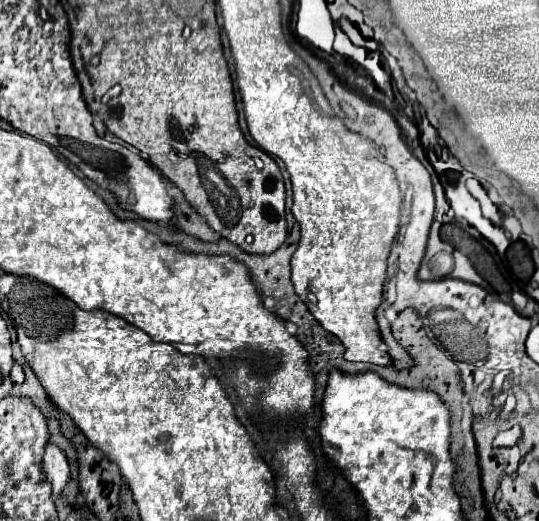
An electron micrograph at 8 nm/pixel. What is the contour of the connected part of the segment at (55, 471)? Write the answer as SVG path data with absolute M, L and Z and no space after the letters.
M55 444L45 446L41 468L53 486L53 494L59 496L61 490L65 488L65 484L69 482L69 464L67 464L65 454Z

